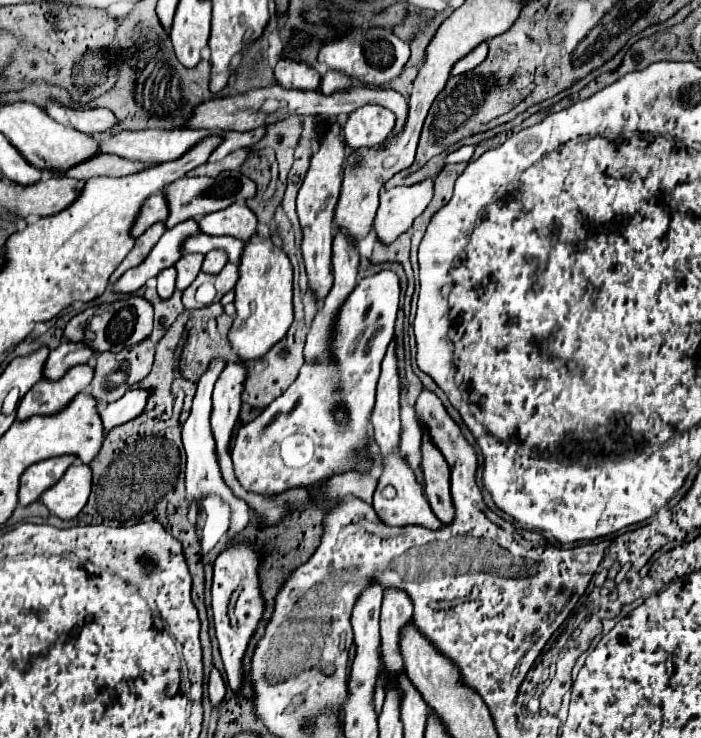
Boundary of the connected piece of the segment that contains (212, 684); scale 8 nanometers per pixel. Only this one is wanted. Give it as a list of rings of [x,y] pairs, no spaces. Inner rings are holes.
[[[213,666],[211,674],[209,674],[209,698],[213,702],[213,706],[217,706],[225,696],[225,682],[219,674],[219,670]]]

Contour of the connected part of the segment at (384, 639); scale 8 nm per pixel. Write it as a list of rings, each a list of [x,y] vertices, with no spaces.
[[[385,590],[381,606],[381,654],[389,678],[403,672],[399,654],[399,630],[411,620],[413,600],[403,590]]]

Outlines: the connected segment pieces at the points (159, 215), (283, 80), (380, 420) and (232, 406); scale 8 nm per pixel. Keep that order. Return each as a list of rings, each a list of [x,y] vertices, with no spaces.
[[[157,192],[151,198],[147,198],[147,202],[143,204],[135,226],[133,226],[133,236],[141,236],[151,224],[155,222],[165,222],[165,218],[169,216],[169,206],[167,206],[167,198],[165,192]]]
[[[279,58],[275,66],[275,80],[283,88],[297,88],[297,90],[319,90],[321,84],[321,76],[311,66],[289,58]]]
[[[393,340],[387,348],[387,354],[381,364],[381,376],[377,384],[377,402],[371,414],[373,424],[373,438],[379,444],[381,460],[383,460],[383,474],[377,480],[377,488],[373,494],[373,508],[377,510],[379,518],[391,526],[405,526],[405,524],[423,524],[427,528],[441,528],[439,518],[433,514],[427,498],[423,496],[423,486],[417,482],[413,468],[409,466],[407,458],[401,454],[401,420],[399,420],[399,372],[397,372],[397,342]]]
[[[229,362],[225,366],[225,370],[219,374],[215,388],[213,388],[213,414],[211,414],[211,430],[213,430],[213,438],[215,438],[215,446],[217,446],[217,460],[221,464],[221,474],[225,478],[225,484],[233,490],[233,494],[237,494],[237,498],[249,502],[251,492],[243,490],[239,486],[239,482],[233,476],[233,464],[231,464],[231,454],[229,454],[229,442],[231,442],[231,434],[233,428],[237,424],[239,418],[239,408],[241,408],[241,390],[243,390],[243,380],[245,380],[245,368],[237,362]]]

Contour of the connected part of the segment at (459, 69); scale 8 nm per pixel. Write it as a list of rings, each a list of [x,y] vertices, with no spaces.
[[[481,42],[475,50],[471,50],[465,58],[461,58],[461,60],[453,66],[451,74],[465,74],[465,72],[473,70],[475,66],[479,66],[479,64],[485,60],[485,56],[487,56],[487,42]]]

